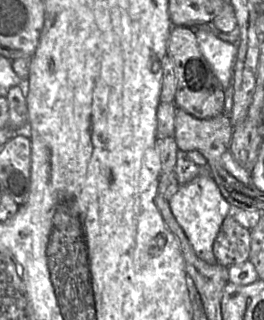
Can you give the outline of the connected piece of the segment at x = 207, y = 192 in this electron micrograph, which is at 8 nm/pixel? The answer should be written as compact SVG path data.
M200 175L187 184L179 185L169 205L196 255L208 264L217 263L213 244L224 219L235 206L231 206L226 201L212 176Z

